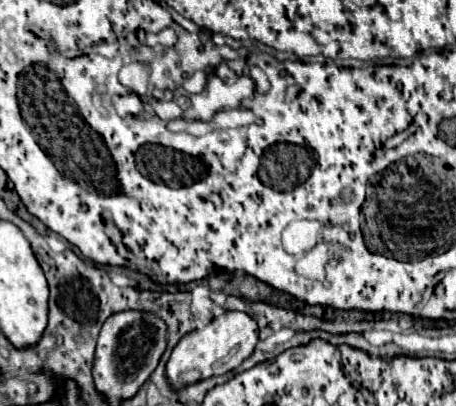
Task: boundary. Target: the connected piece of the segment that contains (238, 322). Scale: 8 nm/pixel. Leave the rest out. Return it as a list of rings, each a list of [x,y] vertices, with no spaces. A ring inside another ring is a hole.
[[[225,311],[223,315],[213,317],[205,327],[195,329],[181,337],[181,341],[175,345],[175,349],[167,361],[165,375],[175,389],[179,389],[187,383],[193,383],[193,381],[223,375],[231,369],[239,367],[241,361],[247,359],[255,351],[257,343],[259,343],[259,327],[257,327],[255,319],[243,311]],[[235,347],[239,347],[239,351],[235,355],[231,355],[231,349],[235,349]]]

